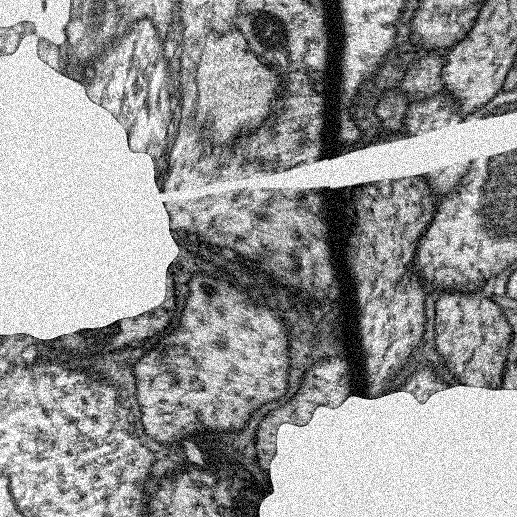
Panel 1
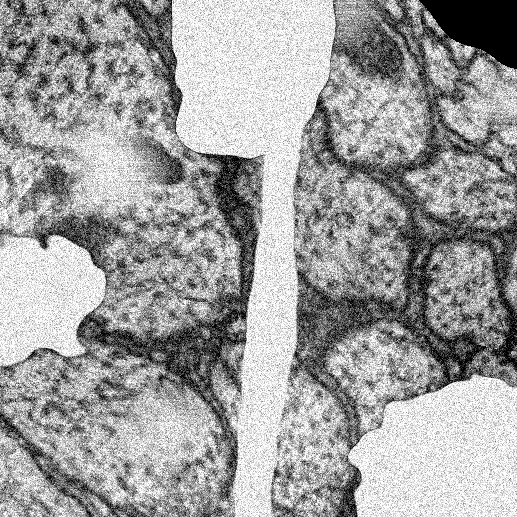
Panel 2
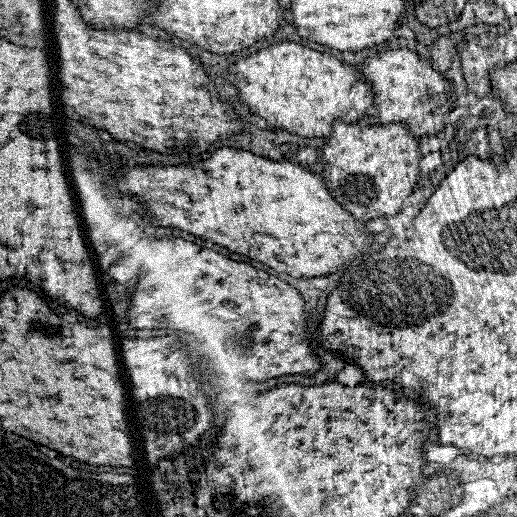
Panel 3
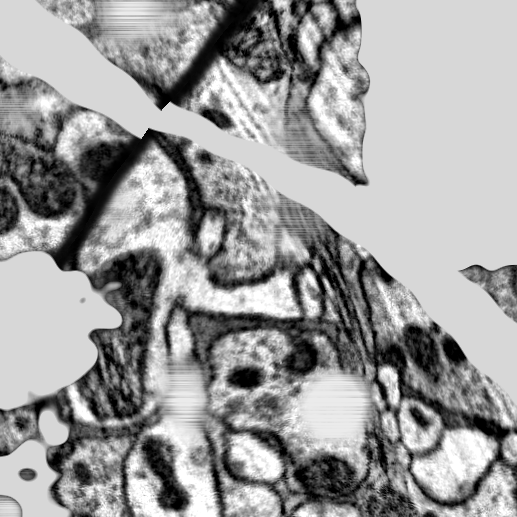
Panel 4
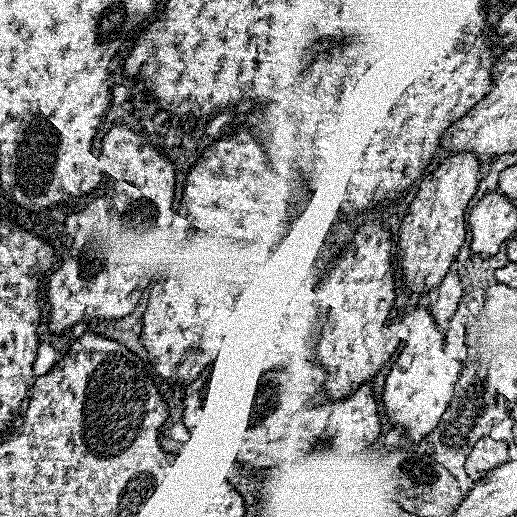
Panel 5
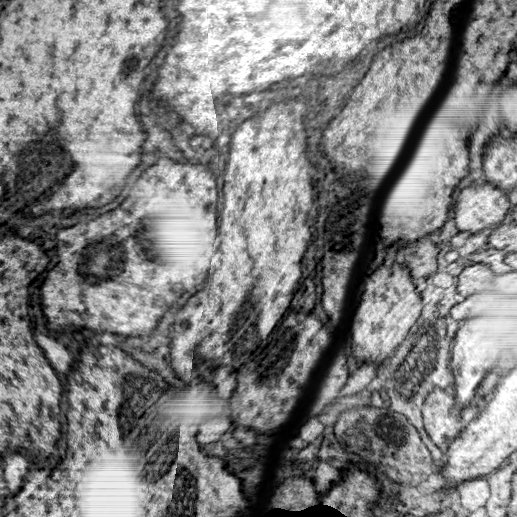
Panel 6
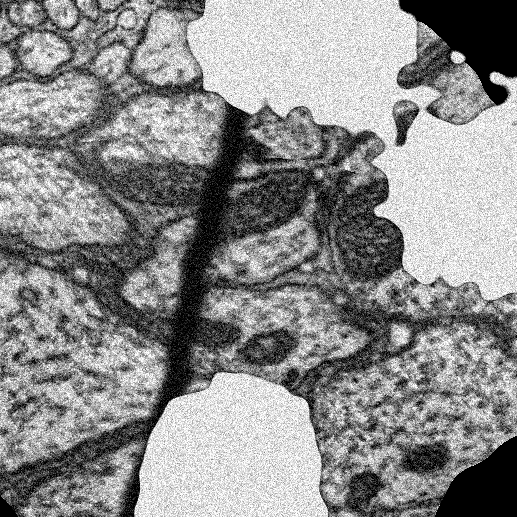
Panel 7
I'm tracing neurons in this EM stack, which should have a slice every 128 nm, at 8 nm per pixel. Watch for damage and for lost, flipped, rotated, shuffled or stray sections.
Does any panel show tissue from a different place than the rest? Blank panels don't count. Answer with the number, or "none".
4

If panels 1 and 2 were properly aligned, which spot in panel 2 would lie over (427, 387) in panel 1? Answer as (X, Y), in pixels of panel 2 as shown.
(465, 267)

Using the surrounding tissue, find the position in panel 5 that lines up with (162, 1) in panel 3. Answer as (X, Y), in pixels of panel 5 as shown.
(447, 193)

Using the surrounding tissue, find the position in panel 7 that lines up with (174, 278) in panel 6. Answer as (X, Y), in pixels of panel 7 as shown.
(247, 301)

